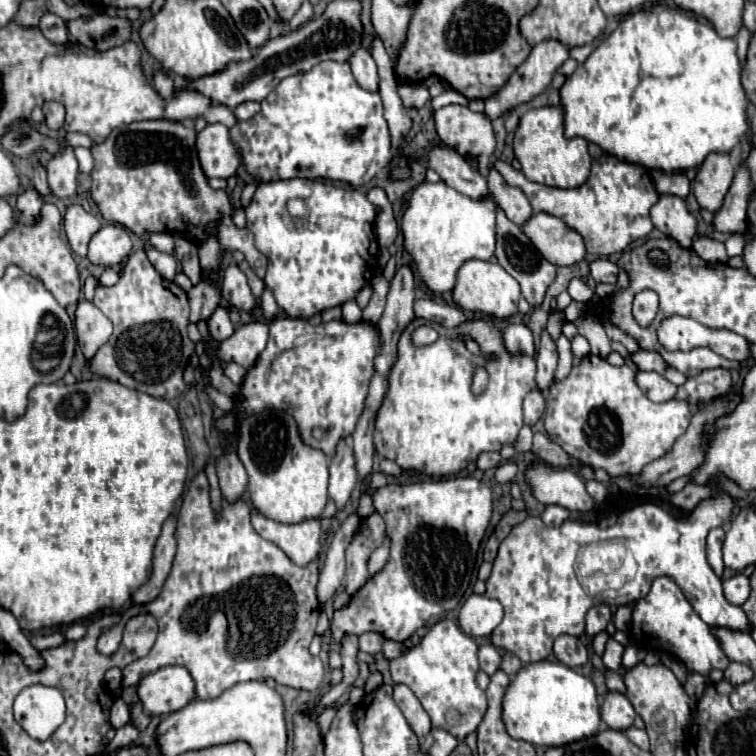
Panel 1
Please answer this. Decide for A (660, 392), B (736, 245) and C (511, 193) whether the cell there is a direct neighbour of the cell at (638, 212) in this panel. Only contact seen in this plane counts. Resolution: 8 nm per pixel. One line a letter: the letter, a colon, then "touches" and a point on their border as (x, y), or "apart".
A: apart
B: apart
C: touches (514, 186)

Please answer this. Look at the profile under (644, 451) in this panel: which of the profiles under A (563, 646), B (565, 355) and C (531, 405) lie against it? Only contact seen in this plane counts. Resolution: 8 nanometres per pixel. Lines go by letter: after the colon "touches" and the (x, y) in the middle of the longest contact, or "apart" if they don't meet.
A: apart
B: touches (566, 376)
C: touches (544, 407)

